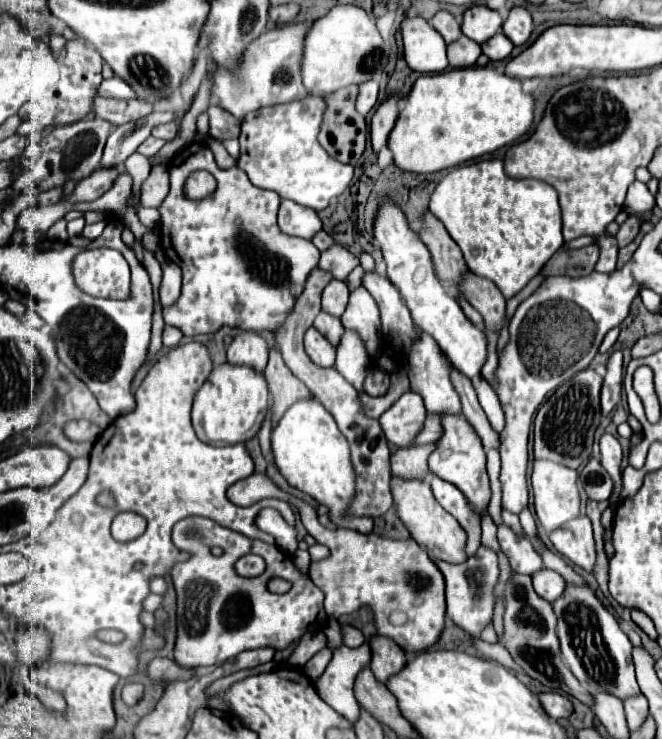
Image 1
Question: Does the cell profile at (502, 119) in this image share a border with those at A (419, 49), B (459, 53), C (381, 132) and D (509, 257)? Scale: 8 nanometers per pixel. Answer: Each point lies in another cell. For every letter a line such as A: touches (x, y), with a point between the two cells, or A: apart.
A: touches (436, 72)
B: touches (466, 67)
C: touches (394, 125)
D: touches (455, 166)

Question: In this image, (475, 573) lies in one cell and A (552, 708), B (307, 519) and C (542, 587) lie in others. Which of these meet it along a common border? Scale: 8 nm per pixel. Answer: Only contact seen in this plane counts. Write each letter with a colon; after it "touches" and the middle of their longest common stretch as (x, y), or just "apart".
A: apart
B: touches (444, 585)
C: apart

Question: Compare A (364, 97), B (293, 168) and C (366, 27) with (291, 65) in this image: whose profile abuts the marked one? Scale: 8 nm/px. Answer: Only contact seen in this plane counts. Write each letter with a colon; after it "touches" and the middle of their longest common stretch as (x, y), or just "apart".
A: apart
B: touches (273, 105)
C: touches (301, 60)

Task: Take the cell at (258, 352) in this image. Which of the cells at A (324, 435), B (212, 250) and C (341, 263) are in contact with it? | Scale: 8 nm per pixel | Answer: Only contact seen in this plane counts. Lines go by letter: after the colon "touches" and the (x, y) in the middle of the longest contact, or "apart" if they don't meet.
A: apart
B: touches (250, 330)
C: apart

